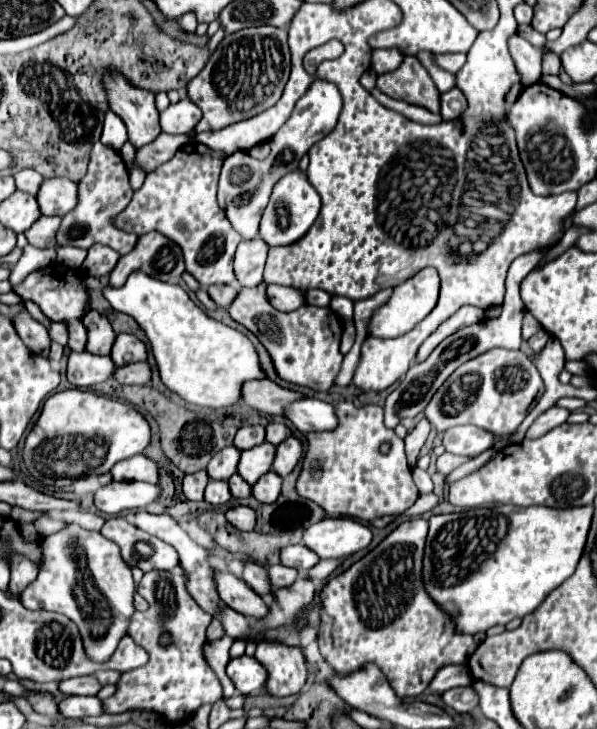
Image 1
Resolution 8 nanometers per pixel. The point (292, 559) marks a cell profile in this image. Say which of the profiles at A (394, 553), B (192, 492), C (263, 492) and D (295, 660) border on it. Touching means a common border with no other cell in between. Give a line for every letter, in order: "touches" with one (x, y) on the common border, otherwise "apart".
A: apart
B: apart
C: apart
D: apart

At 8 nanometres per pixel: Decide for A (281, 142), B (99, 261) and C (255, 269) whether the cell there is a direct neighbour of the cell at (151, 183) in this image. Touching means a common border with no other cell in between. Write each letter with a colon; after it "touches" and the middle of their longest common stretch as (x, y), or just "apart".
A: touches (219, 204)
B: apart
C: touches (233, 260)

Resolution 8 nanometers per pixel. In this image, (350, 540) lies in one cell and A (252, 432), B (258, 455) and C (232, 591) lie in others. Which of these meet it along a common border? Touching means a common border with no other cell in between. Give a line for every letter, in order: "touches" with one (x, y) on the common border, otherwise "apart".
A: apart
B: apart
C: apart

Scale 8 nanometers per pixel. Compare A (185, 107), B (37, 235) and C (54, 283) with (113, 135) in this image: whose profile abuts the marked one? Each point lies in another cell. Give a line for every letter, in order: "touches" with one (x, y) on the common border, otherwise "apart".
A: apart
B: apart
C: apart

